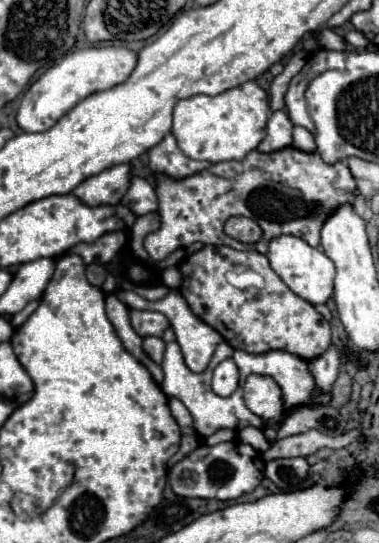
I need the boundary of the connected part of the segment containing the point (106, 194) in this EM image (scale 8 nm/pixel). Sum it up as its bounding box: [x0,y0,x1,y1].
[72,165,130,207]

